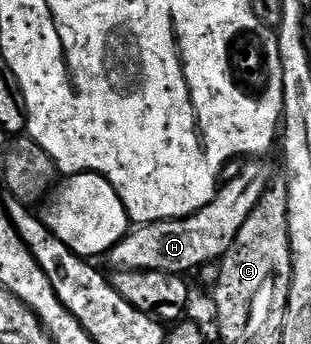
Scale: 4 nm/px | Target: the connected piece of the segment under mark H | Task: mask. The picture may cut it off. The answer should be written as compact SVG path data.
M265 158L250 159L246 163L249 165L234 180L226 179L218 187L216 198L195 214L134 227L107 254L110 269L124 269L126 272L147 270L166 272L169 276L185 276L212 260L213 263L220 261L227 250L231 250L239 230L243 230L243 222L251 218L251 210L255 210L274 179L273 168L267 161Z

